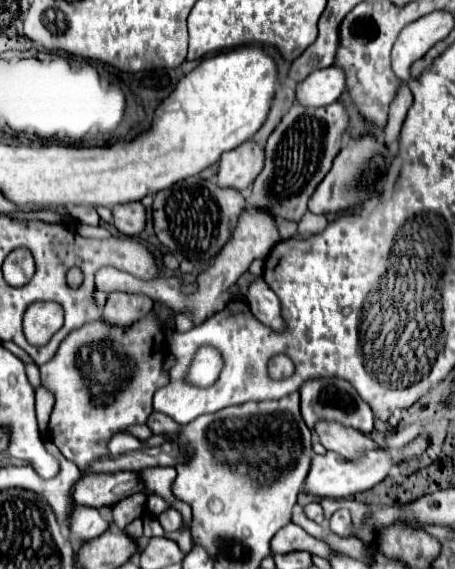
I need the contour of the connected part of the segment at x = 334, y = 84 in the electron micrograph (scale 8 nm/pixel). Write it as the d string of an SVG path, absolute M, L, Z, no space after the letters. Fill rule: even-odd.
M337 66L311 72L305 80L297 82L295 96L301 106L327 106L339 100L345 90L345 74Z

